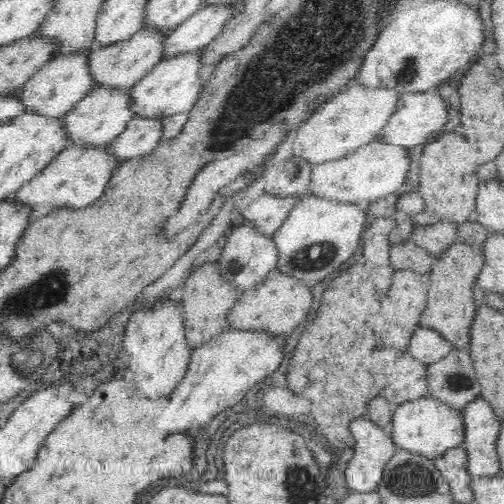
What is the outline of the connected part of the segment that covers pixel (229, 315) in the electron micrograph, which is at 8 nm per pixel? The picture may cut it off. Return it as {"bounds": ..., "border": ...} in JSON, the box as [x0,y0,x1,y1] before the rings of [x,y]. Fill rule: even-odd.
{"bounds":[225,269,312,339],"border":[[[273,269],[252,288],[239,292],[225,314],[227,329],[237,332],[266,332],[273,338],[283,339],[306,318],[312,302],[311,287]]]}

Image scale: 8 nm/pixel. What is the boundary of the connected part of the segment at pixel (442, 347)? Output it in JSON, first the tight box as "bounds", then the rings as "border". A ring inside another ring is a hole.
{"bounds":[408,326,453,365],"border":[[[422,326],[416,328],[412,334],[408,344],[408,354],[425,365],[431,365],[448,354],[451,348],[453,345],[446,337],[433,328]]]}

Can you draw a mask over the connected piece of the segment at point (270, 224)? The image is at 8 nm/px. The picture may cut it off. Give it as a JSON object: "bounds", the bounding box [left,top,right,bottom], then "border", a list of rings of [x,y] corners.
{"bounds":[241,192,299,238],"border":[[[264,192],[241,211],[244,224],[251,226],[261,236],[271,238],[299,199],[282,199]]]}

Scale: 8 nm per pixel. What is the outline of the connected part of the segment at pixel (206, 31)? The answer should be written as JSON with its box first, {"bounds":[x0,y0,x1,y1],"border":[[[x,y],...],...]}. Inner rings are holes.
{"bounds":[161,6,237,61],"border":[[[201,6],[190,18],[166,33],[161,44],[162,61],[187,52],[199,52],[221,31],[237,6]]]}

